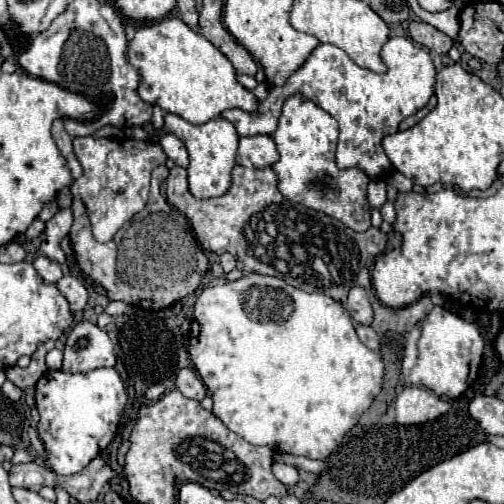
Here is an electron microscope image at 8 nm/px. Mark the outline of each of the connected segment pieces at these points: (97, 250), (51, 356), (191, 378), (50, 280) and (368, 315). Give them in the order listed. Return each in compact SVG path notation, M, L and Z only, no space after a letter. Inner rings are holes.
M159 166L151 174L151 194L143 212L135 214L113 238L113 242L99 244L91 234L91 224L81 200L73 200L73 226L69 232L79 268L107 290L109 300L123 300L145 310L161 310L173 302L193 294L205 274L209 260L197 244L187 218L175 212L161 196L161 182L169 176L167 166Z
M57 348L49 350L47 356L45 356L45 362L47 362L49 370L59 370L61 368L61 360L63 360L63 352L57 350Z
M183 368L179 372L179 376L177 376L177 390L183 396L193 398L197 402L201 402L205 398L205 386L203 386L203 382L195 374L195 370L189 370L189 368Z
M37 256L35 262L33 262L33 266L35 266L35 270L39 272L39 276L43 278L45 284L55 284L63 276L61 266L55 260L47 258L47 256Z
M359 286L351 288L349 300L347 300L347 312L359 324L371 324L373 322L371 302L367 298L367 292L363 292L363 288L359 288Z

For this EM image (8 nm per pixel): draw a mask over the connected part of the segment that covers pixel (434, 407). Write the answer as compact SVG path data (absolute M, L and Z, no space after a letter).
M407 386L399 392L395 402L395 416L399 424L425 424L449 410L449 402L433 396L427 388Z

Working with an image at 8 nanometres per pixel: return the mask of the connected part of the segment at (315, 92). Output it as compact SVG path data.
M389 38L381 50L381 58L387 64L385 74L371 72L357 66L341 48L333 44L319 44L307 62L287 80L283 88L271 88L269 96L259 102L259 114L247 114L243 110L225 110L221 116L229 120L239 136L273 134L277 128L279 112L287 96L301 92L305 98L319 104L339 122L339 168L359 168L371 180L385 178L393 168L381 146L387 134L395 134L401 120L421 110L435 94L435 64L427 50L413 44L409 38Z

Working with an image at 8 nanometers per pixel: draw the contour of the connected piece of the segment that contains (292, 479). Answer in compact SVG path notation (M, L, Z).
M275 462L275 464L273 464L273 474L275 474L275 478L277 478L281 484L285 484L285 486L295 486L295 484L299 482L297 470L295 470L293 466L289 466L289 464L279 464L279 462Z

